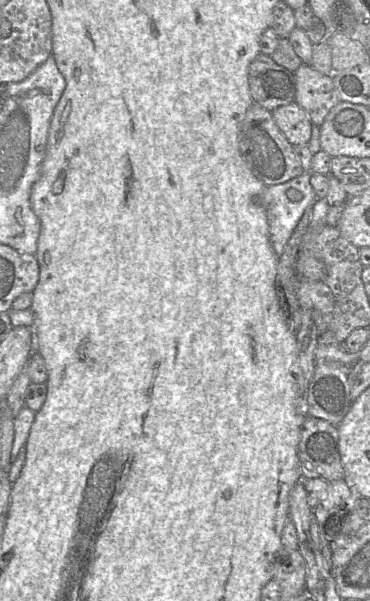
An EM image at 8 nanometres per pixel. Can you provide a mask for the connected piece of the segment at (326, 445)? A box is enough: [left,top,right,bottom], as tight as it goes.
[298,415,346,483]

